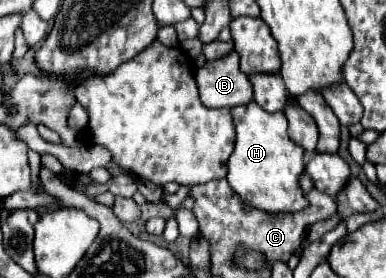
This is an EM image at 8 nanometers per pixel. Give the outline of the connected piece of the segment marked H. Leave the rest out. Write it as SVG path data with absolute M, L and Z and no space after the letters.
M256 102L236 106L230 110L236 126L236 146L228 158L228 184L244 202L266 212L296 212L308 202L298 186L298 178L304 170L304 150L292 142L286 134L286 116L282 112L270 114L260 110Z

